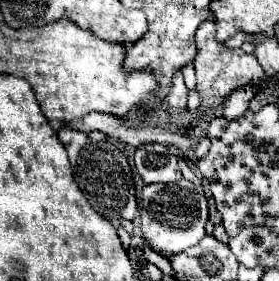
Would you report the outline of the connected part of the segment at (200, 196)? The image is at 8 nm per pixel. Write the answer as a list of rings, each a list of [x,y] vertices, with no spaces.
[[[181,179],[177,183],[155,183],[155,185],[145,185],[141,191],[141,231],[145,243],[165,257],[167,261],[197,245],[203,235],[205,235],[205,223],[207,223],[207,199],[203,189],[199,189],[195,183]]]

